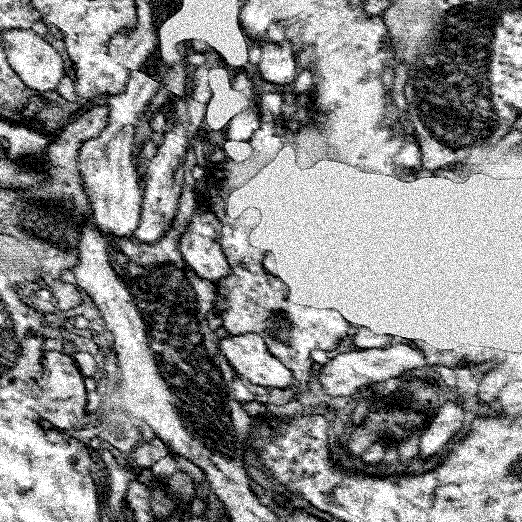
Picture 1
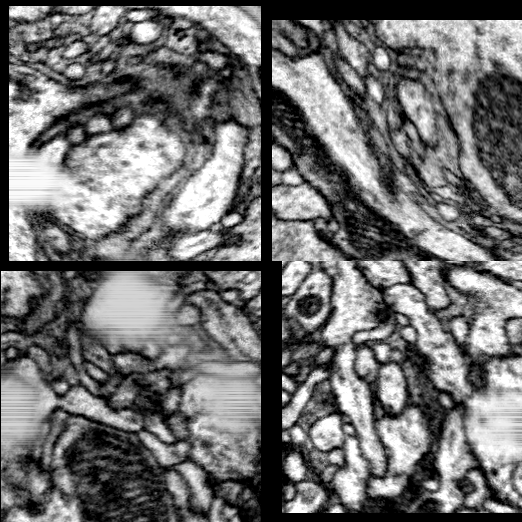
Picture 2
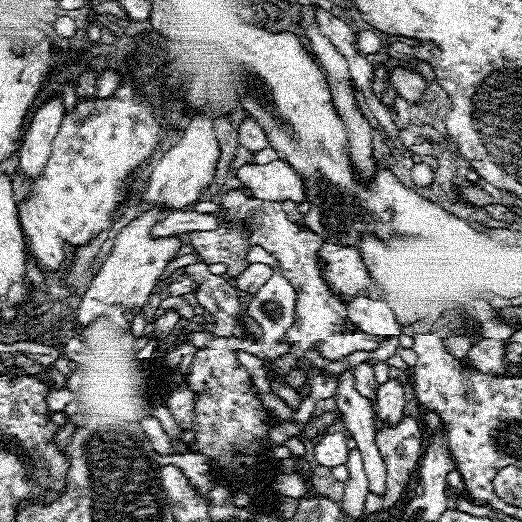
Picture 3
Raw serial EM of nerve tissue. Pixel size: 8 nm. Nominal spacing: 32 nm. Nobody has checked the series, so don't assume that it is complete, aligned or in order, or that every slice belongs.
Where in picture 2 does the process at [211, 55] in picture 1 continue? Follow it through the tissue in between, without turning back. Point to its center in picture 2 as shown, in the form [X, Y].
[392, 385]

